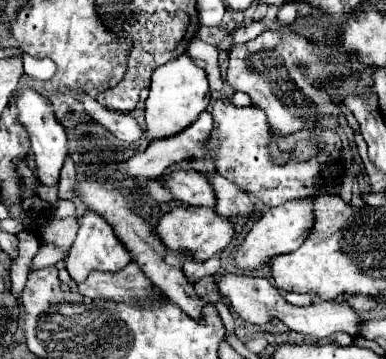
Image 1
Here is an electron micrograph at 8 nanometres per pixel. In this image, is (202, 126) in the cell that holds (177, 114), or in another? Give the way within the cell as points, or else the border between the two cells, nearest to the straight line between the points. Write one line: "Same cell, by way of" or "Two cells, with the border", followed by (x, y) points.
Two cells, with the border (148, 141), (169, 138), (179, 134), (206, 110)

